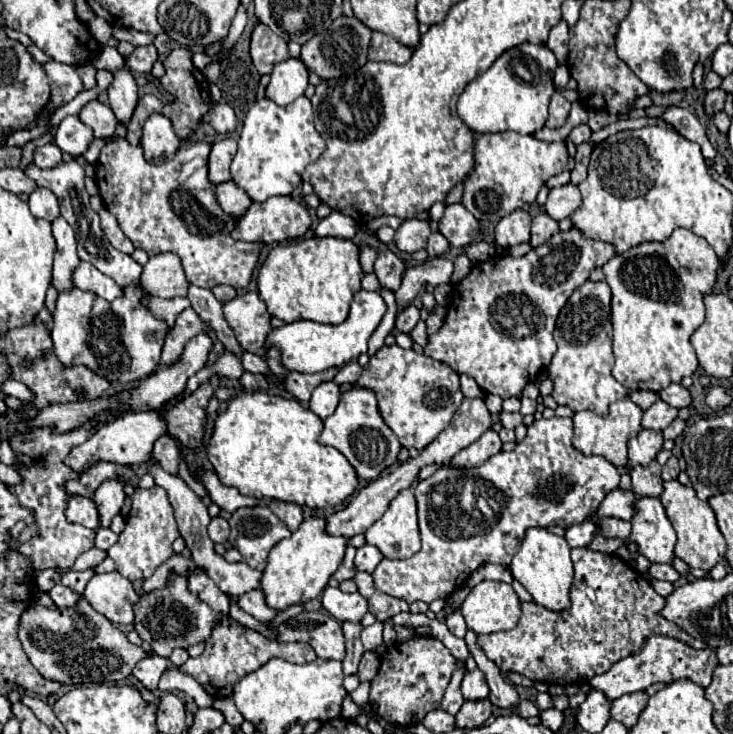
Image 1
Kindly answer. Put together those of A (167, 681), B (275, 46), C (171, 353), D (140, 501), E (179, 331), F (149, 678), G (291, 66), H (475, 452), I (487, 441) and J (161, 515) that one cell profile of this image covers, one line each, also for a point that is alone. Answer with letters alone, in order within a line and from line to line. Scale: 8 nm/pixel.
A
B
C E
D J
F
G
H I

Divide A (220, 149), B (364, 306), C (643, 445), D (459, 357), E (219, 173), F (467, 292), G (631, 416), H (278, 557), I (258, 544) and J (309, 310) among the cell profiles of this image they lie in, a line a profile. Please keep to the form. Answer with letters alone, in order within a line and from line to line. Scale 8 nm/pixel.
A E
B
C
D F
G
H
I
J

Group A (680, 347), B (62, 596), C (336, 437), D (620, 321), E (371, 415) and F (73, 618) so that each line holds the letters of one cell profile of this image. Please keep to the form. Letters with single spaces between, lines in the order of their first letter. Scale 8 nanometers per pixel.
A D
B
C E
F

